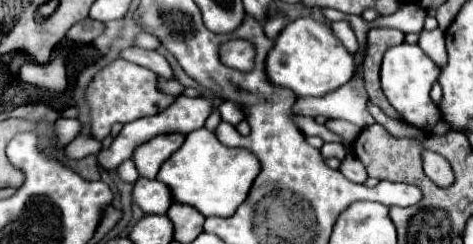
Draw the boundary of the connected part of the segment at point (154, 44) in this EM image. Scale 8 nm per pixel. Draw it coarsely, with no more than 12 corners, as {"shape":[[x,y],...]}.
{"shape":[[144,32],[136,38],[136,46],[156,48],[162,46],[156,36]]}

